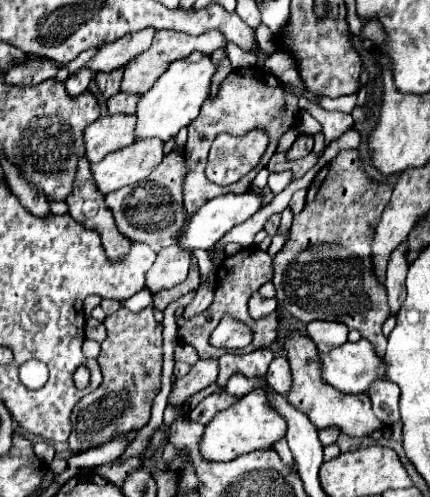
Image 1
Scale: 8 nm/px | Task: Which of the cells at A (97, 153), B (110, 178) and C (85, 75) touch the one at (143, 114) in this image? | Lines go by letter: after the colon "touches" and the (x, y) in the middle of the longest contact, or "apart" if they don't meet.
A: touches (134, 127)
B: touches (151, 138)
C: apart

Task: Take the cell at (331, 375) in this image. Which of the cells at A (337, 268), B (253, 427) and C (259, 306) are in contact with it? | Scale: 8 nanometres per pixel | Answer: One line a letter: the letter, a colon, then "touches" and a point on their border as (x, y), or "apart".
A: touches (373, 347)
B: apart
C: apart

